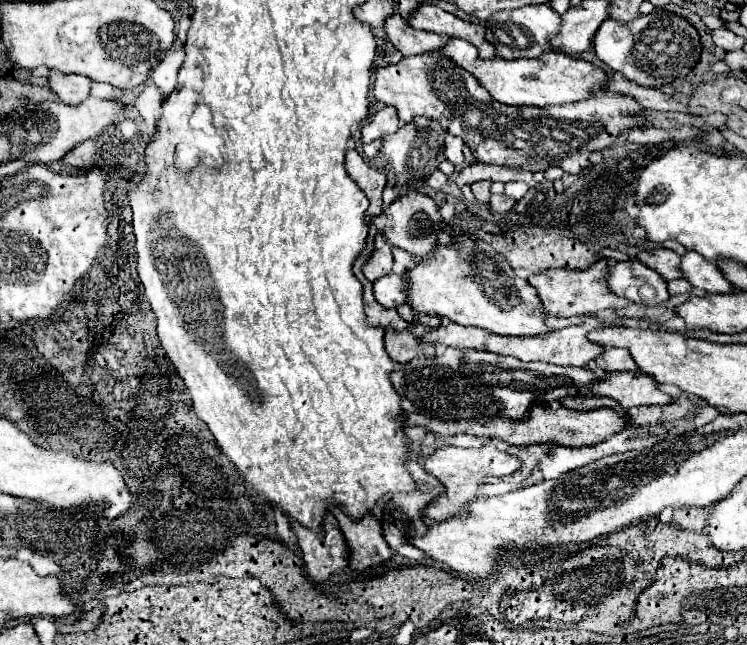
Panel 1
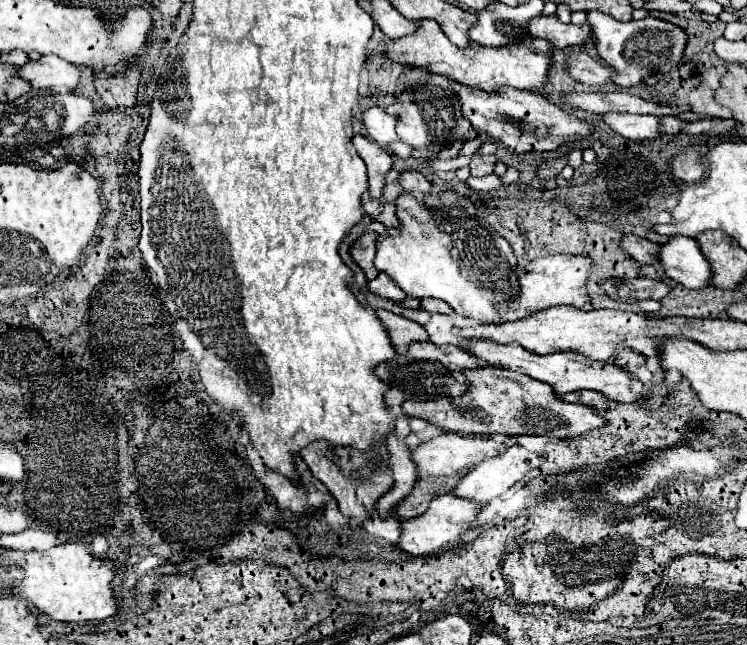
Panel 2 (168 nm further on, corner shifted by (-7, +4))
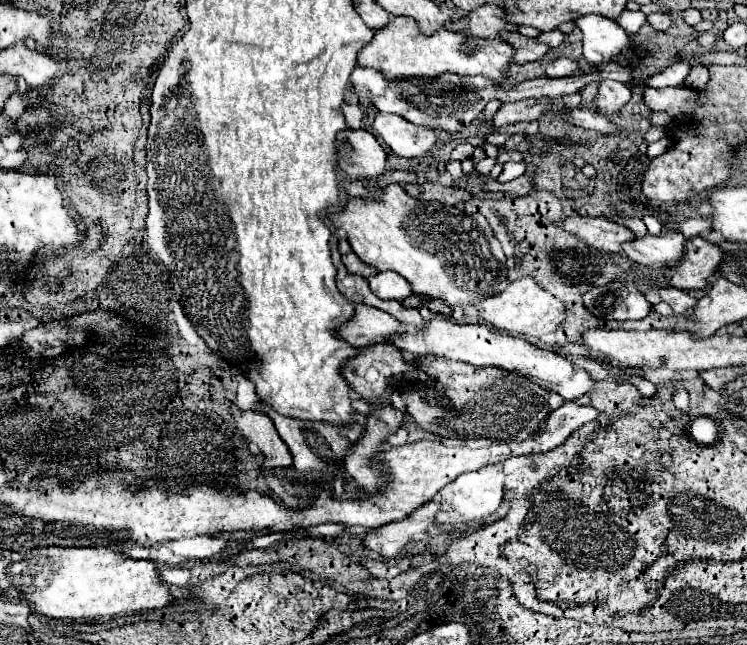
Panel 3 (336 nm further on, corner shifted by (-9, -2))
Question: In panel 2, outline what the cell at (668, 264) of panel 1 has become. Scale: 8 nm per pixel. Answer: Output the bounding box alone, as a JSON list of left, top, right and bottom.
[621,234,659,264]

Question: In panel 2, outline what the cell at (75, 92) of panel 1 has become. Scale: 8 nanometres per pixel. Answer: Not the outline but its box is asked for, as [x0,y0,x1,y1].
[17,54,81,92]

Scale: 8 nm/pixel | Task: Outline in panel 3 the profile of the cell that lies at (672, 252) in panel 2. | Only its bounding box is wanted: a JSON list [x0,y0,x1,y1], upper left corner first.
[623,232,685,268]

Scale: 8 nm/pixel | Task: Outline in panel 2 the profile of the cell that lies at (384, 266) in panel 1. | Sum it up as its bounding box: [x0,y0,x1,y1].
[349,232,379,280]

